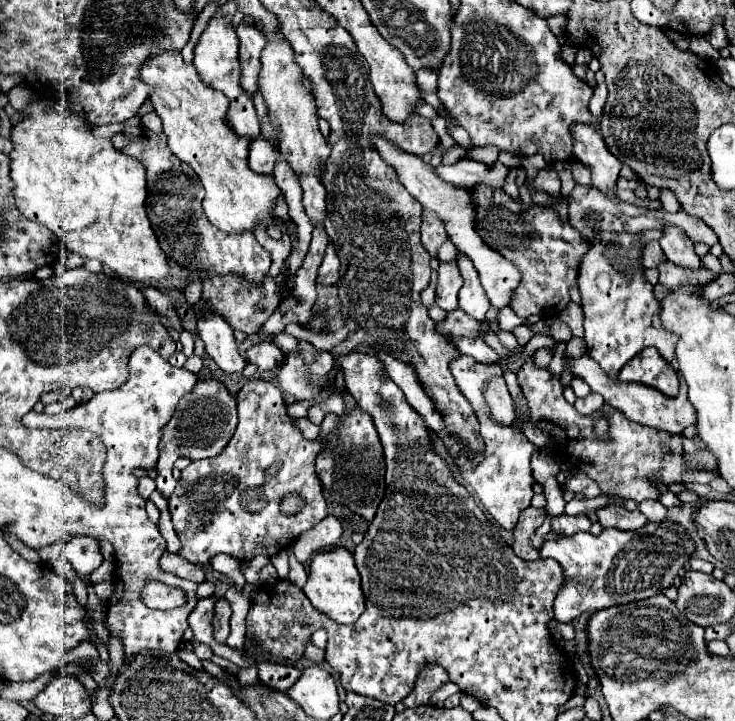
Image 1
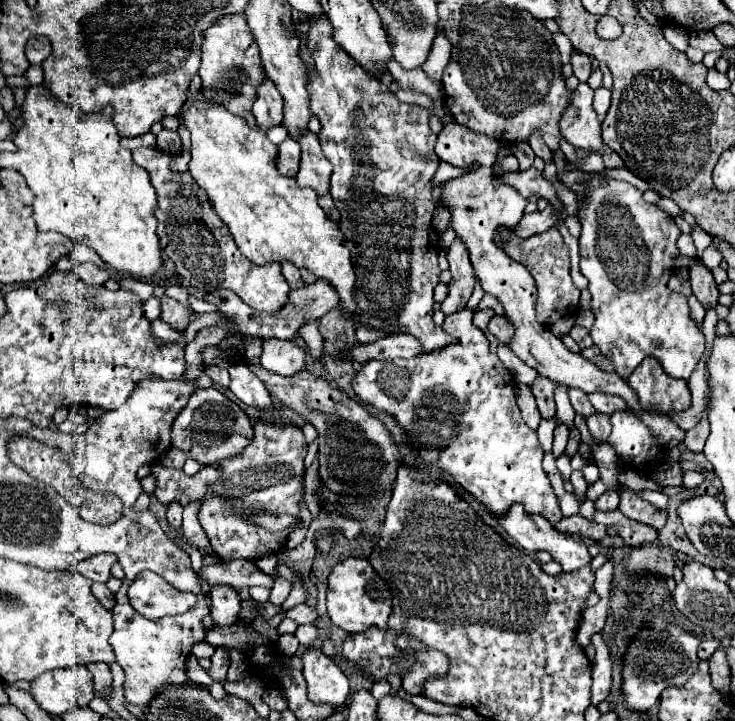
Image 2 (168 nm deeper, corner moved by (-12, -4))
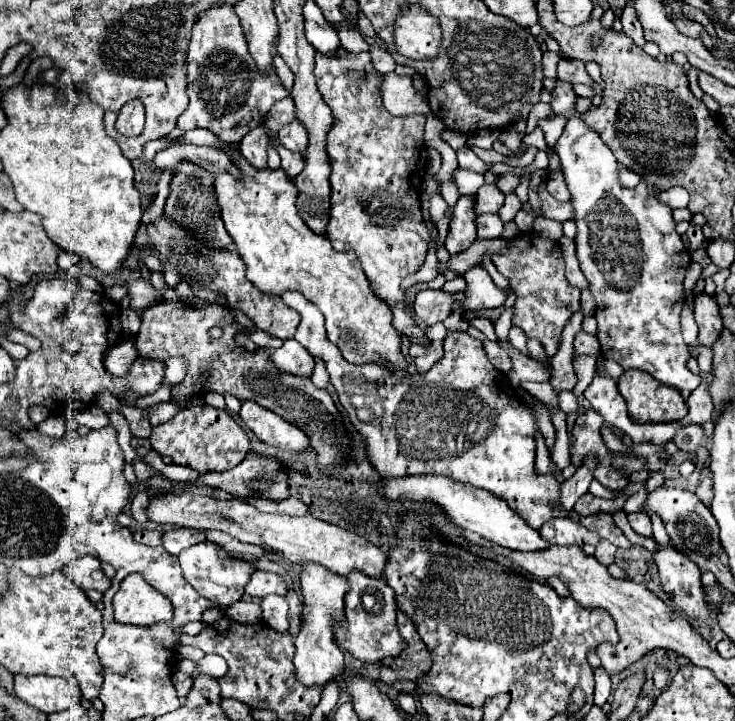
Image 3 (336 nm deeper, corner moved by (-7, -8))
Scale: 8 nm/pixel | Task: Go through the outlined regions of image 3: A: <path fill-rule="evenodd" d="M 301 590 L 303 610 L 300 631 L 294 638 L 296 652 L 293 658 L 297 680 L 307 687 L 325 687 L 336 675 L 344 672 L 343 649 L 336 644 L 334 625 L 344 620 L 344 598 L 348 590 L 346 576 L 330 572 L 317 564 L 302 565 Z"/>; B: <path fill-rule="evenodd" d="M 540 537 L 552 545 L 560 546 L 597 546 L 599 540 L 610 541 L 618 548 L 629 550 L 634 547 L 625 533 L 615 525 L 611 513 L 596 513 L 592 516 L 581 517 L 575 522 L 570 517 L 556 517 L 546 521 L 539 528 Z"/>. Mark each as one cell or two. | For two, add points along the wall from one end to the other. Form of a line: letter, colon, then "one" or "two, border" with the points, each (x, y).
A: one
B: two, border (580, 521), (586, 528), (595, 531), (600, 538)

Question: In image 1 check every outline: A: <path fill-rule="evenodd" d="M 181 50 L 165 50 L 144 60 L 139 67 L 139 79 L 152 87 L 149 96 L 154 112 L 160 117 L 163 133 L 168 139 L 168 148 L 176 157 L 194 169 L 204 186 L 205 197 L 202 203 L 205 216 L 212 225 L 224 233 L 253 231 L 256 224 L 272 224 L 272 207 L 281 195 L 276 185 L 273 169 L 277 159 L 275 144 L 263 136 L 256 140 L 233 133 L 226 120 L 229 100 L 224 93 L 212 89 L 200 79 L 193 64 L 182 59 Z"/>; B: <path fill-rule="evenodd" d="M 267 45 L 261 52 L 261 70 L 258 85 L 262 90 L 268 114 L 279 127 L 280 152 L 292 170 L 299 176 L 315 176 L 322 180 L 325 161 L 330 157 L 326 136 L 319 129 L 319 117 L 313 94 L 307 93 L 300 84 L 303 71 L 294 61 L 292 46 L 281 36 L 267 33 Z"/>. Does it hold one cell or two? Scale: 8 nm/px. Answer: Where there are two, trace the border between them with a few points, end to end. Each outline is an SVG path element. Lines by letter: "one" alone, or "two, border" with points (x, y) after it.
A: two, border (251, 140), (248, 145), (248, 166), (256, 173), (260, 172), (272, 176)
B: one

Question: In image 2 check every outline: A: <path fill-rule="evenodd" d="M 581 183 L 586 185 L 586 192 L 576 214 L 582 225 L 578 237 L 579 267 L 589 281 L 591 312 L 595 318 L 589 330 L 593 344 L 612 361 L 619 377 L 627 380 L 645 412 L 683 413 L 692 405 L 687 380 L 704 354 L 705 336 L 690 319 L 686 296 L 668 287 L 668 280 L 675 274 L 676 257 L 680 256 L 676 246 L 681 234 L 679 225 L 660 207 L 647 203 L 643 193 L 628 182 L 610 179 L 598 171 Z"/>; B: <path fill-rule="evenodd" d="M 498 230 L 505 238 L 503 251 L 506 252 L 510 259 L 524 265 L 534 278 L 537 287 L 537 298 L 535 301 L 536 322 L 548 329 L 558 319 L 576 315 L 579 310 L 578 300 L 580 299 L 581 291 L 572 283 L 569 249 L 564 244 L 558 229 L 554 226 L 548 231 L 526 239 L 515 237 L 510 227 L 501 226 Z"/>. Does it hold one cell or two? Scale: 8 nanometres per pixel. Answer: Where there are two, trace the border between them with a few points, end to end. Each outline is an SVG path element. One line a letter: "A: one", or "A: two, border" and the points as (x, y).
A: two, border (627, 379), (633, 369), (646, 356), (653, 356), (669, 376), (686, 380)
B: one

